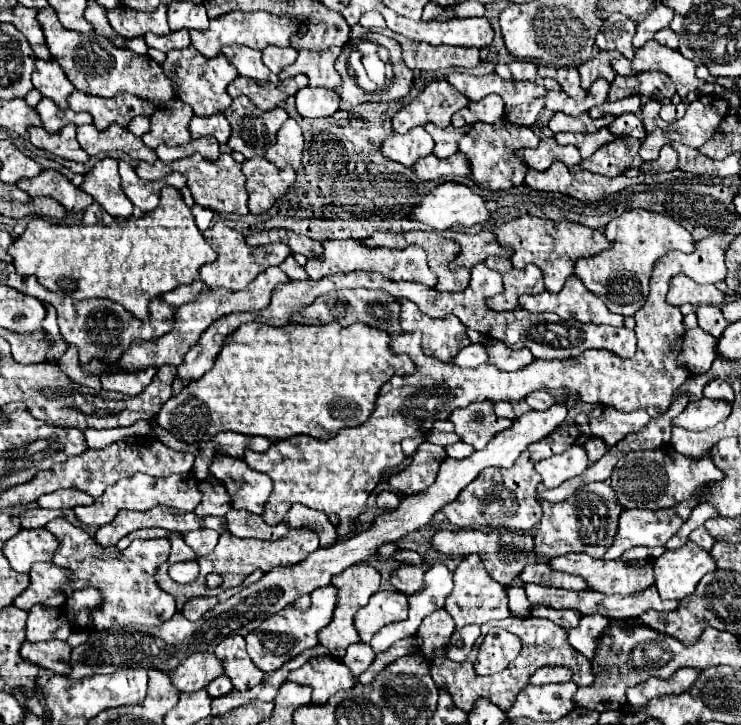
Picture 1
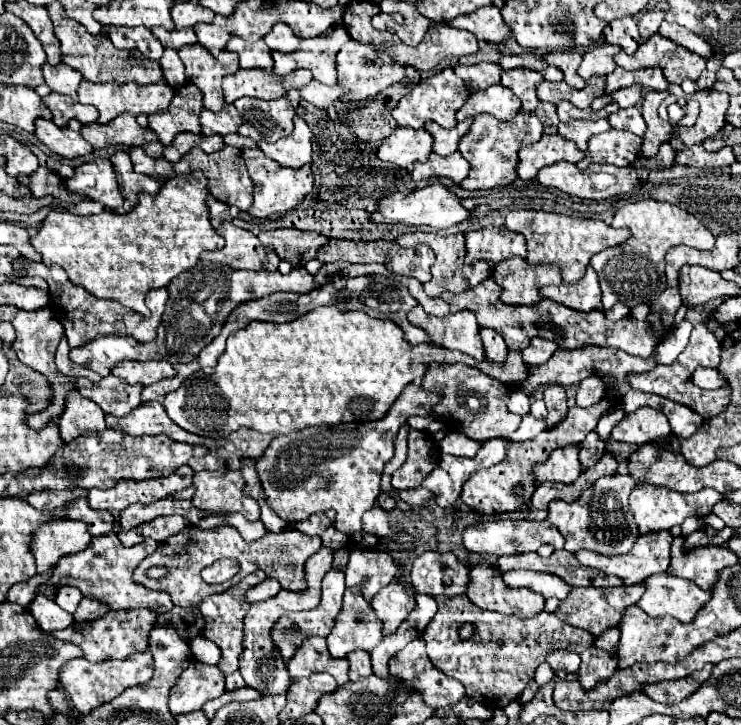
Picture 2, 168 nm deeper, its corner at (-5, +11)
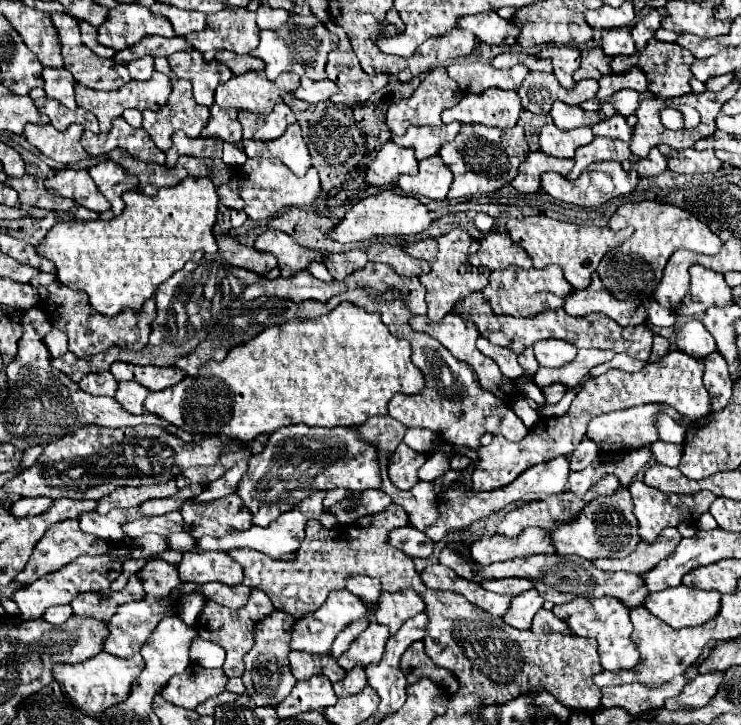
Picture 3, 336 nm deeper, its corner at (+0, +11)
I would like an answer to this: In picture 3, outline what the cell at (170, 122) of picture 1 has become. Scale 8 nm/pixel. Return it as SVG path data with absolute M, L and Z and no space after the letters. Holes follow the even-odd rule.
M186 79L172 81L170 101L160 111L144 111L142 127L148 131L160 151L172 145L172 133L182 129L188 137L200 137L202 127L208 123L210 109L202 107L192 97L192 83Z

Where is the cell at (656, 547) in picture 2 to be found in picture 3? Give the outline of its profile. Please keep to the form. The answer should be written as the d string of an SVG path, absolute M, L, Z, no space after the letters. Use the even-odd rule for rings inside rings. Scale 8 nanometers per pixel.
M670 527L668 533L662 533L654 543L640 541L638 549L630 553L630 557L624 557L622 561L602 559L602 561L594 561L594 565L598 565L598 569L602 571L628 571L628 573L642 575L652 567L656 567L662 559L666 559L676 549L676 543L680 539L682 539L680 533L674 527Z

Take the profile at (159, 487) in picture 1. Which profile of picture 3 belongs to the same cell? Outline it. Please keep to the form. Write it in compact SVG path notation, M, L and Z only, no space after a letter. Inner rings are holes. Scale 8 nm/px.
M174 479L162 483L162 485L144 485L144 487L118 487L114 493L102 497L98 501L98 513L108 513L114 507L128 509L128 507L138 507L148 499L160 499L160 497L172 497L178 493L178 487Z

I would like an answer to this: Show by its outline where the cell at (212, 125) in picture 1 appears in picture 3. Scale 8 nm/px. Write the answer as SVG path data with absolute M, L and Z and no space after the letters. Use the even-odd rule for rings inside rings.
M212 105L210 119L208 119L206 127L202 129L202 137L218 137L218 139L224 139L230 143L238 143L242 139L238 111Z

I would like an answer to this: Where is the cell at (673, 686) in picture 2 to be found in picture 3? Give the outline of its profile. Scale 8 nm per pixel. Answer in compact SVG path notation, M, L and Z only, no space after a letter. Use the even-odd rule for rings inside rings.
M704 673L704 675L696 675L680 695L676 695L674 699L666 701L664 707L666 709L696 709L696 707L704 707L716 693L718 685L722 681L722 673Z

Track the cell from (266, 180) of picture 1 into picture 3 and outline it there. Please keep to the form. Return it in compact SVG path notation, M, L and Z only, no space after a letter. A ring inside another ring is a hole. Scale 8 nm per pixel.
M248 159L238 171L238 189L244 199L244 213L252 221L274 217L280 209L290 205L310 205L320 191L320 179L314 167L304 177L296 177L286 165L276 159Z

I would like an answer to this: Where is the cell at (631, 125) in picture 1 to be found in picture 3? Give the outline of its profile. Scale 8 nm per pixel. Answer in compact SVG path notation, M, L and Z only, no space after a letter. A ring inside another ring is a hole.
M616 113L614 117L610 117L606 121L600 121L598 125L592 127L592 131L594 131L594 135L612 137L612 139L620 139L620 141L630 141L630 137L634 135L634 127L620 113Z

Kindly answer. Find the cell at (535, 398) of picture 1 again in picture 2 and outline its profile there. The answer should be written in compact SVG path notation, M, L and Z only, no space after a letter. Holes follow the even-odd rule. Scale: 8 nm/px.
M549 385L545 389L545 403L547 403L547 409L549 409L547 427L555 427L567 415L567 395L565 395L565 389L559 387L559 385Z

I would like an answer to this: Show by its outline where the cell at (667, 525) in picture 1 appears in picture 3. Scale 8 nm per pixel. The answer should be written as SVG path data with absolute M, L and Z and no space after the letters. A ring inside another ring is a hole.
M632 481L630 483L630 493L632 493L632 501L634 501L634 515L638 519L638 535L642 541L656 541L656 537L660 535L660 531L664 527L676 527L682 521L694 521L698 519L704 511L710 509L712 501L716 499L714 493L710 491L702 491L696 495L666 495L658 489L650 489L646 483L642 481Z

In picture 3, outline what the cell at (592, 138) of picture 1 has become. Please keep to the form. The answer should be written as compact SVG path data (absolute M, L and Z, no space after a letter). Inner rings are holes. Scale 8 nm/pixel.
M554 123L540 131L540 149L552 157L574 157L576 149L594 139L592 127L582 125L572 131L562 131Z

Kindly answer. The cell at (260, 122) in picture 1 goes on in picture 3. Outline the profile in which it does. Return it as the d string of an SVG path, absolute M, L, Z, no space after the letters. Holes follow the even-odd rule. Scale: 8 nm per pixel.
M280 101L272 113L250 113L250 111L238 111L238 119L242 123L242 131L246 139L262 139L270 141L276 137L282 137L286 127L296 121L292 109Z

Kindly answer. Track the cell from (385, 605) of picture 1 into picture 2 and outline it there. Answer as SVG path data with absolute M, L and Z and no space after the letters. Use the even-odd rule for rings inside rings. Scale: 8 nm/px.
M391 581L373 597L371 607L383 623L383 633L393 635L415 607L415 591L411 587L395 585L395 581Z

